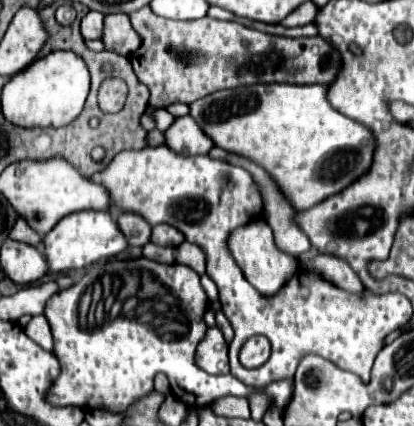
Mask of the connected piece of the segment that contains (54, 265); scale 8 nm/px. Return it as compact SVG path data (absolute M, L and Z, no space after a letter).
M76 211L58 221L58 225L44 235L44 253L50 261L50 273L84 269L102 257L112 257L128 247L124 233L110 215L110 211Z

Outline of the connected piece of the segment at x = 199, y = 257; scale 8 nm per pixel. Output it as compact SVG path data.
M184 241L182 245L178 245L178 247L174 249L174 261L192 267L192 269L194 269L196 273L200 273L200 275L204 275L204 271L206 271L206 269L204 269L206 257L204 257L202 249L198 249L198 245L188 243L188 241Z

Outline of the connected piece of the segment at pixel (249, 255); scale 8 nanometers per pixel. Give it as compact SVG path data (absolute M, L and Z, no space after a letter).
M257 219L238 227L238 231L230 234L228 247L234 253L234 259L238 261L242 273L246 273L246 279L260 293L274 293L274 289L280 289L296 273L296 259L292 255L290 259L281 259L281 251L274 244L273 232L264 220Z

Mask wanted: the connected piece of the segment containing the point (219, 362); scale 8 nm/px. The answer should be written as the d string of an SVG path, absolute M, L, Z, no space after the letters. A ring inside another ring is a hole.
M210 327L206 337L200 341L196 361L208 373L228 373L228 343L218 327Z

